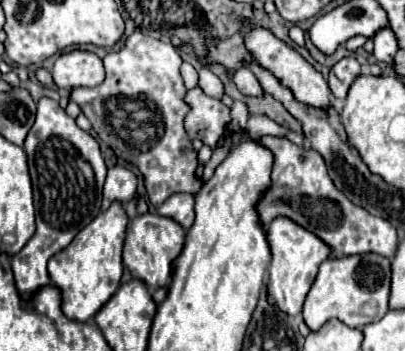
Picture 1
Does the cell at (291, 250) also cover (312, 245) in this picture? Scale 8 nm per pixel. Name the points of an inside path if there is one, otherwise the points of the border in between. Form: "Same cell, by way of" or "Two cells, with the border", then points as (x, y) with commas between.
Same cell, by way of (302, 247)

